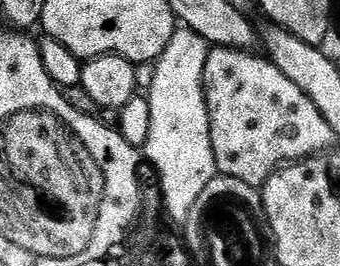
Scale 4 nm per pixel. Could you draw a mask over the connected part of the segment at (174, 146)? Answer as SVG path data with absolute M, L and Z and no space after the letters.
M181 25L151 67L153 80L147 90L151 105L151 133L147 133L143 155L148 166L150 163L157 170L165 211L177 225L186 223L203 189L207 189L207 185L219 175L215 149L211 149L211 121L203 89L203 65L207 65L210 50L210 44L199 37L199 33Z

